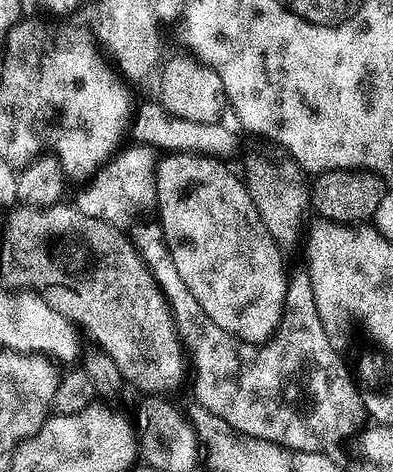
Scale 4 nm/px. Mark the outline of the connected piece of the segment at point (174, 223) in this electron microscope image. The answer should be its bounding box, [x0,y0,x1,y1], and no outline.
[154,152,288,344]

